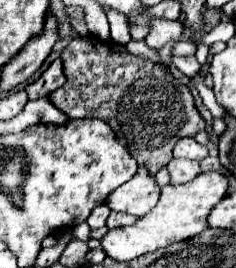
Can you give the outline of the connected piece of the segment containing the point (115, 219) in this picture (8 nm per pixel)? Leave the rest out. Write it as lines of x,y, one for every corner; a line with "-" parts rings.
111,211
109,219
107,219
107,227
109,227
109,229
115,229
115,227
121,227
121,225
133,225
135,221
137,221
135,215
119,213
119,211

